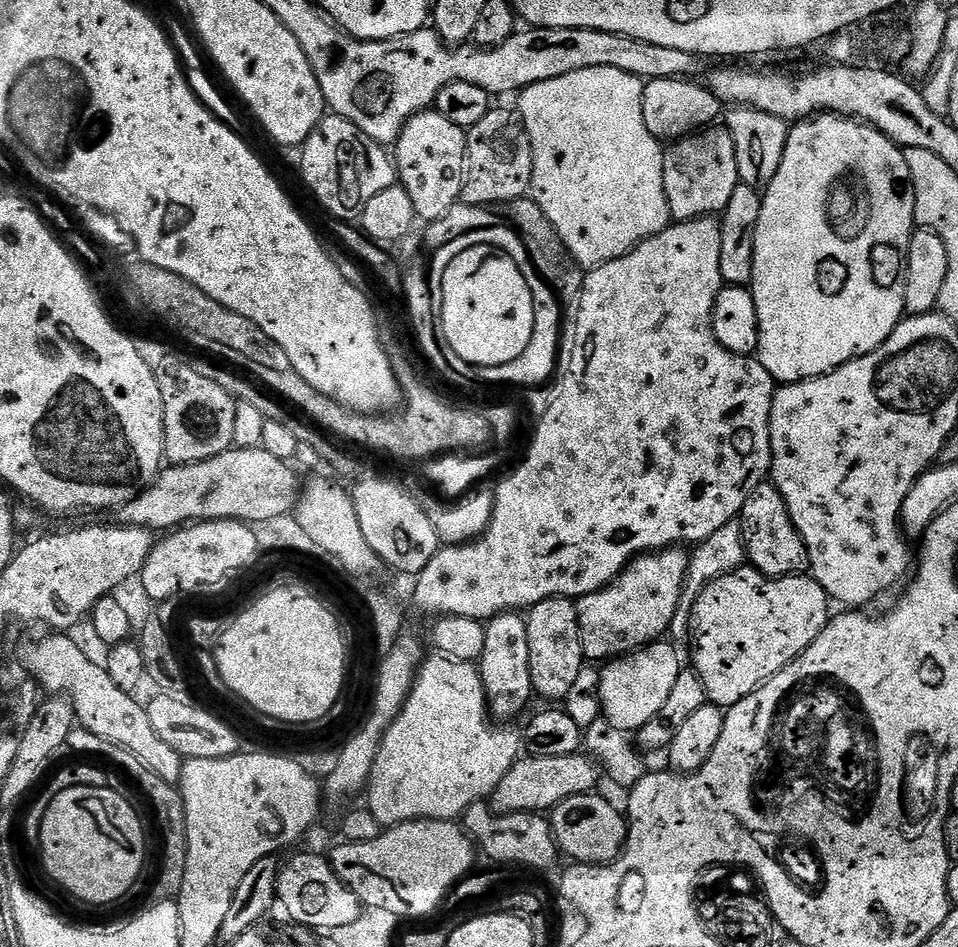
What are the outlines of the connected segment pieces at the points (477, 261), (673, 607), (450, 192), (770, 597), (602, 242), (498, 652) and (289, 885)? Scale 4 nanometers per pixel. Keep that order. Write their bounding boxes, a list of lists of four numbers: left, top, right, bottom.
[[438,244,534,370],[575,546,689,662],[394,110,468,222],[690,566,830,709],[518,66,672,270],[478,612,534,722],[276,852,362,930]]

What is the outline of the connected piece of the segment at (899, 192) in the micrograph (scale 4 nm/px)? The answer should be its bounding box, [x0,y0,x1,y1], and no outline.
[750,114,917,385]

